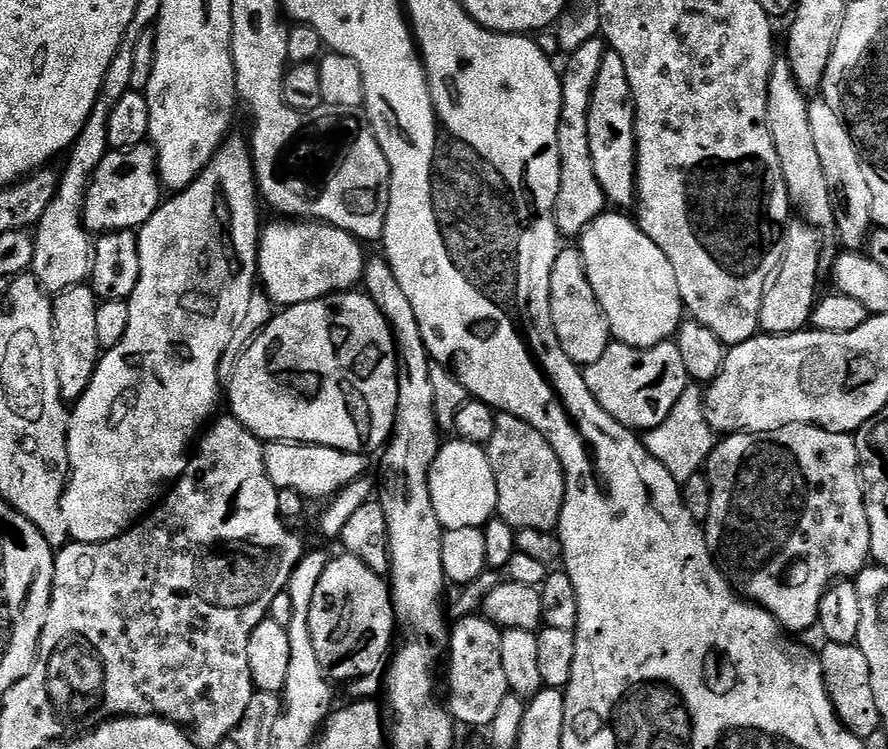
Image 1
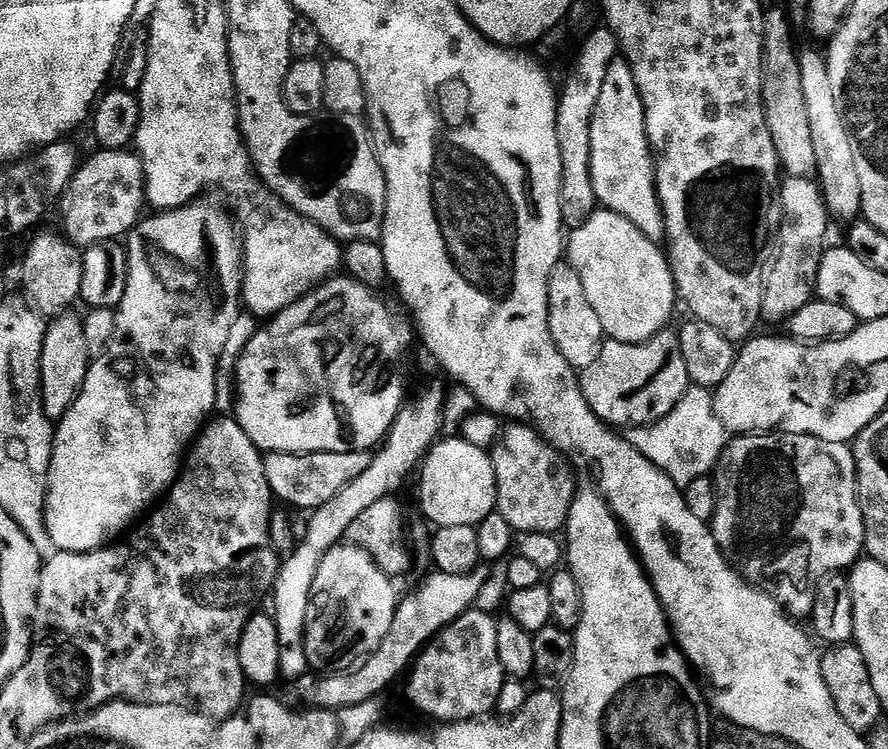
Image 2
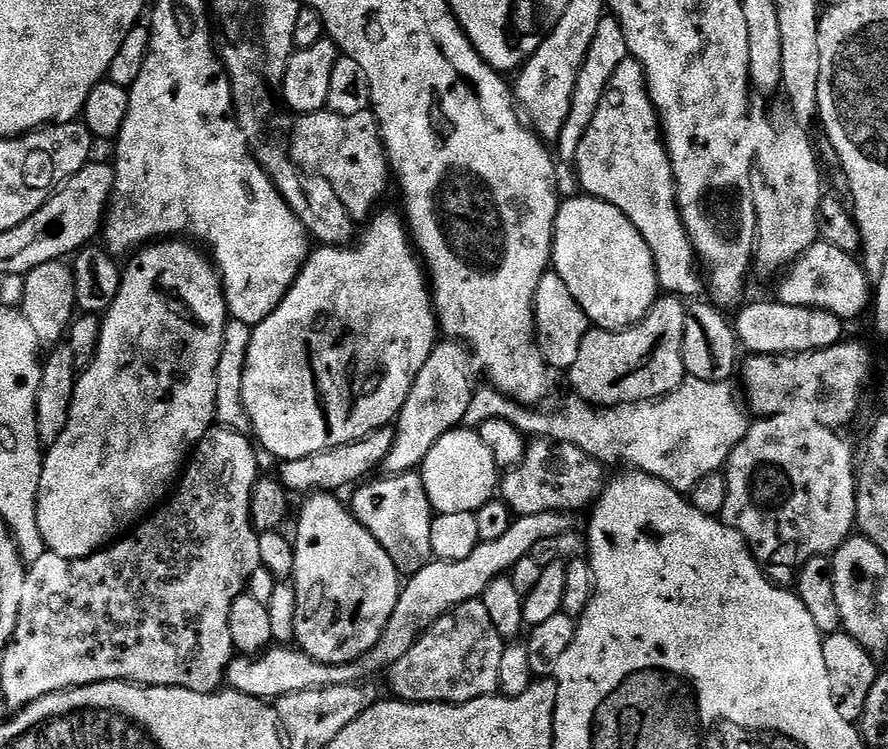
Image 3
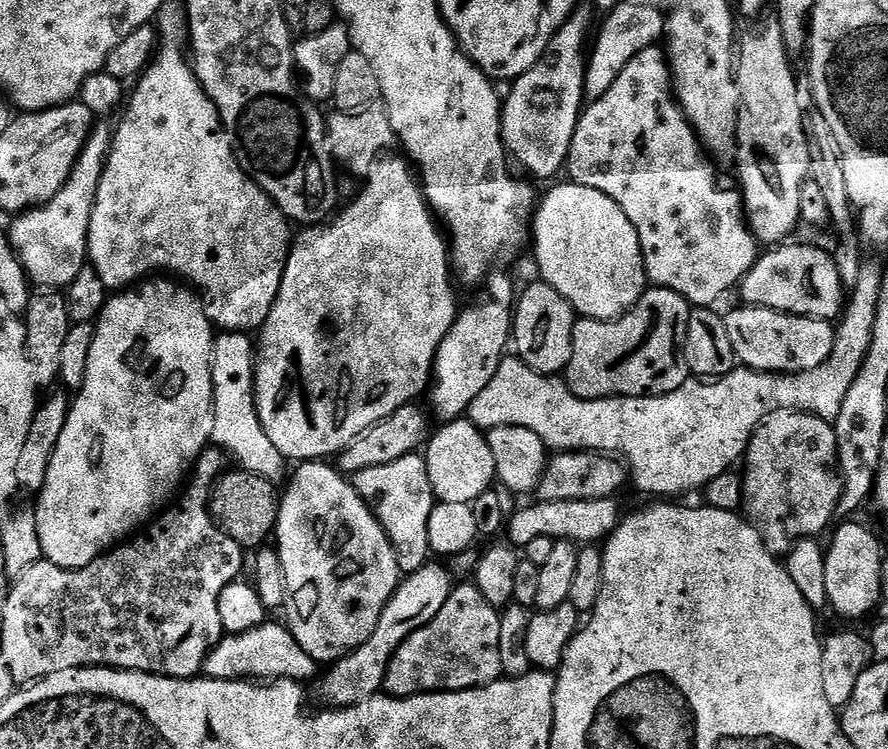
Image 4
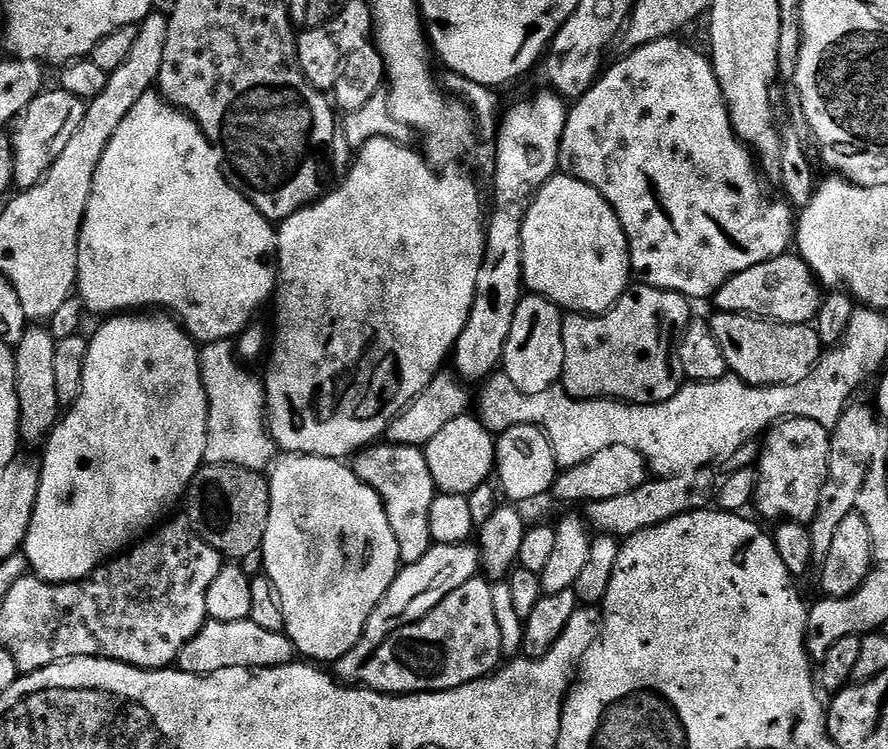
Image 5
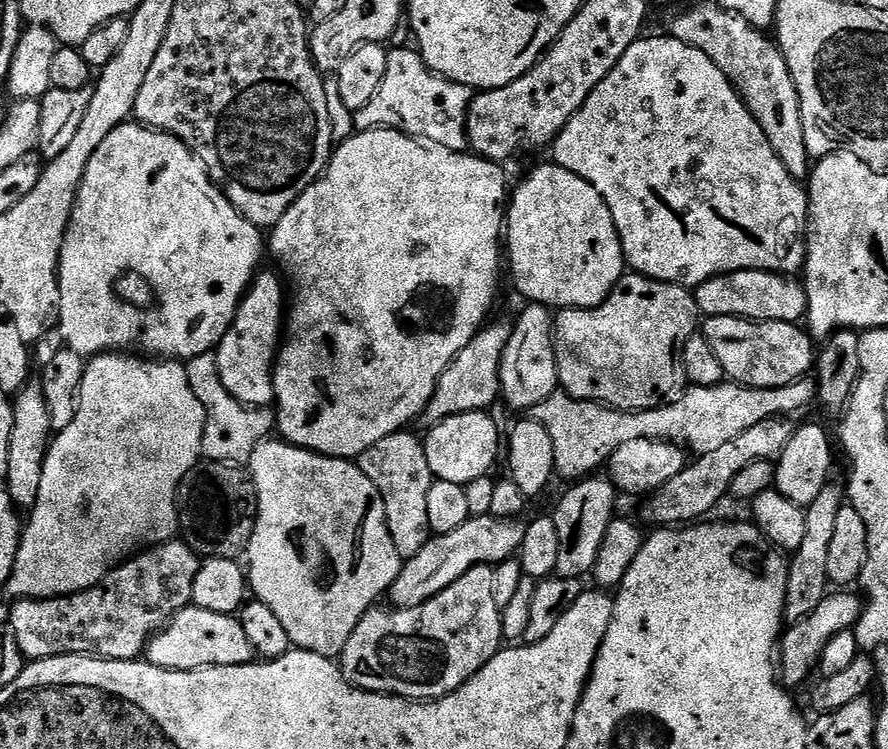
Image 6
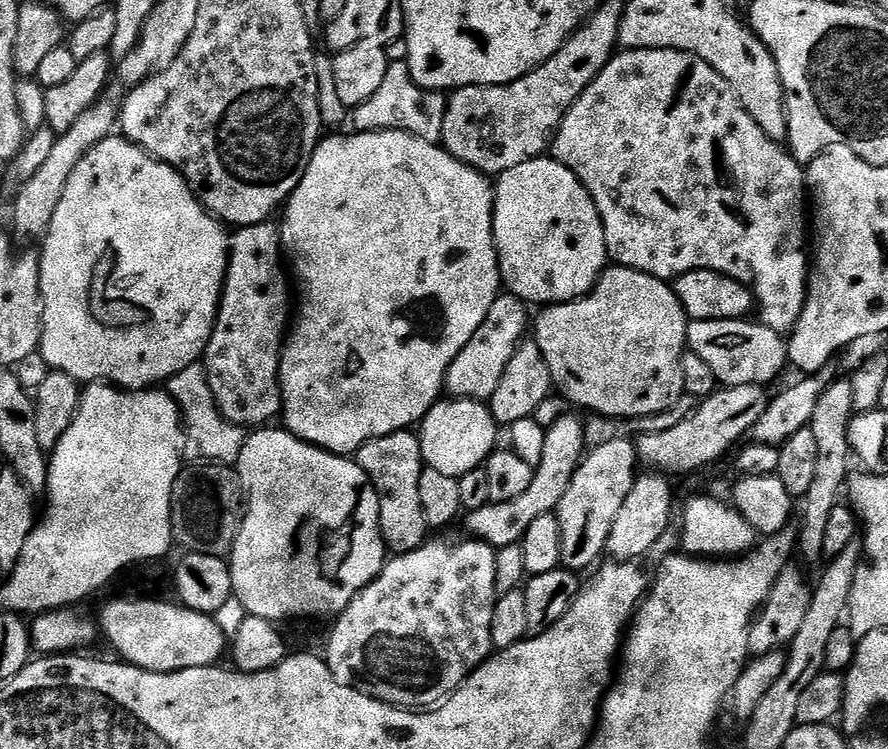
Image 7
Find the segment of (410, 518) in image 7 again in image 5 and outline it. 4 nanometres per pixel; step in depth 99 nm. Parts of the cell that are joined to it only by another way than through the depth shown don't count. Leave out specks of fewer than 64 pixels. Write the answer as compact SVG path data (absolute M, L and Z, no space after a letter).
M377 442L355 453L350 467L355 476L362 478L362 482L382 498L386 518L390 518L390 530L394 530L394 538L398 538L401 565L418 562L434 543L430 534L430 506L438 494L430 466L426 466L424 450Z

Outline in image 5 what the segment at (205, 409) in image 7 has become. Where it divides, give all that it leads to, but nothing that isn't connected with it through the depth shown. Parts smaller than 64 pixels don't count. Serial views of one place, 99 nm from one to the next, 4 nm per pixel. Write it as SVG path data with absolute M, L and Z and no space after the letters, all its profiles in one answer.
M232 340L210 342L200 348L200 373L208 399L208 433L206 434L205 464L229 464L246 470L264 472L277 459L278 445L268 431L268 397L264 395L264 381L247 372Z

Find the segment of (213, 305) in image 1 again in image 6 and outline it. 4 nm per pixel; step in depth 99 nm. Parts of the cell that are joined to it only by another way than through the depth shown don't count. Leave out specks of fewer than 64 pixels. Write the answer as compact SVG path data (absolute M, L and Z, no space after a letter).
M105 352L93 356L85 363L84 377L80 387L80 405L76 411L74 422L70 426L59 429L48 450L48 457L44 459L42 470L42 486L38 490L38 502L30 510L26 527L20 537L20 549L14 562L12 577L8 579L6 591L12 598L31 598L42 600L46 596L69 596L71 592L81 592L94 586L99 580L111 572L117 564L129 559L133 554L158 544L165 544L167 540L177 535L180 527L178 511L178 493L180 483L190 474L190 470L201 463L202 438L206 426L206 410L202 402L198 402L198 394L190 390L190 378L187 367L179 360L165 360L163 358L145 358L140 354L125 354L124 352Z

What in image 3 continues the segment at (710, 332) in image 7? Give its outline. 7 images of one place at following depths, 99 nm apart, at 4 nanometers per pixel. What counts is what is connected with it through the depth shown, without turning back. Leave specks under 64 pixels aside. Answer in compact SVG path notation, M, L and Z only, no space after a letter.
M752 304L749 308L739 309L740 317L734 320L736 339L758 356L793 356L799 352L817 352L841 343L845 339L845 321L833 312L821 308L773 304Z

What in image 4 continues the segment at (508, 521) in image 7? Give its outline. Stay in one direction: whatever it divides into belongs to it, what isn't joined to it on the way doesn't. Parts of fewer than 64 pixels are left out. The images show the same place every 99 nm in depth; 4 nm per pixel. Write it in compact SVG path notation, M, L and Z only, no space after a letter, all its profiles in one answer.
M429 562L417 572L405 575L401 579L396 593L388 599L388 605L382 610L378 618L378 626L374 634L362 646L358 646L348 656L335 661L327 669L328 672L315 681L316 696L321 700L323 707L328 710L339 710L341 708L352 708L363 700L369 700L371 696L377 695L384 687L386 670L402 642L414 634L422 626L430 623L446 606L454 587L452 576L440 564Z

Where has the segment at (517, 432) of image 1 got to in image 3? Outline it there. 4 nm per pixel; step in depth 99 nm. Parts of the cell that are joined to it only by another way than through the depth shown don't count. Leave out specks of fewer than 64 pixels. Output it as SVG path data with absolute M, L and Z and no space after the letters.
M536 438L527 445L520 464L507 469L498 484L499 495L508 503L516 516L526 514L546 514L547 512L567 512L576 514L579 508L591 509L604 492L606 475L593 453L582 450L576 444L563 444L557 440Z

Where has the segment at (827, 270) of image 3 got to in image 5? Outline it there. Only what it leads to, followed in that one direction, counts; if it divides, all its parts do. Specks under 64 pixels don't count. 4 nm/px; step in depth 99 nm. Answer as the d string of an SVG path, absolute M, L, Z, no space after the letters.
M785 254L774 260L762 262L758 266L750 266L750 270L742 270L737 276L729 276L728 281L716 292L714 303L716 303L714 306L716 312L755 316L761 320L775 320L778 324L811 325L821 310L822 288L805 260L801 260L796 254Z

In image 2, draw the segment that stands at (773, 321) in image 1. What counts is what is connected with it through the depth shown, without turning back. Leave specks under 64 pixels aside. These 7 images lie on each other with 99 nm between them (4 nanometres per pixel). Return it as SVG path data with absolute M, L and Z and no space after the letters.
M792 174L788 177L779 185L782 213L780 231L772 262L764 273L762 310L765 321L783 321L814 299L814 281L826 251L824 239L828 236L830 213L824 205L824 193L821 192L819 183L804 174Z

